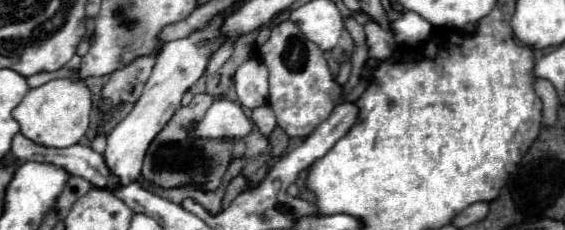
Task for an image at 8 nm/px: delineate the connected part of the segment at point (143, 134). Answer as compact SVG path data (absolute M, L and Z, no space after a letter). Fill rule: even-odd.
M217 16L215 20L211 20L211 24L205 30L199 30L199 32L191 34L189 38L169 42L169 44L165 44L165 50L159 52L157 64L153 68L153 74L151 74L141 98L135 102L133 110L125 116L125 120L121 124L117 124L117 128L107 136L107 148L103 152L103 158L105 158L105 164L111 172L111 176L117 178L115 188L123 188L123 186L139 180L141 164L143 164L143 158L145 158L145 152L147 152L151 140L159 134L159 130L163 130L163 126L169 122L169 118L175 114L175 110L179 110L183 92L187 92L203 76L209 58L223 44L223 38L219 34L223 20L225 20L225 16Z

